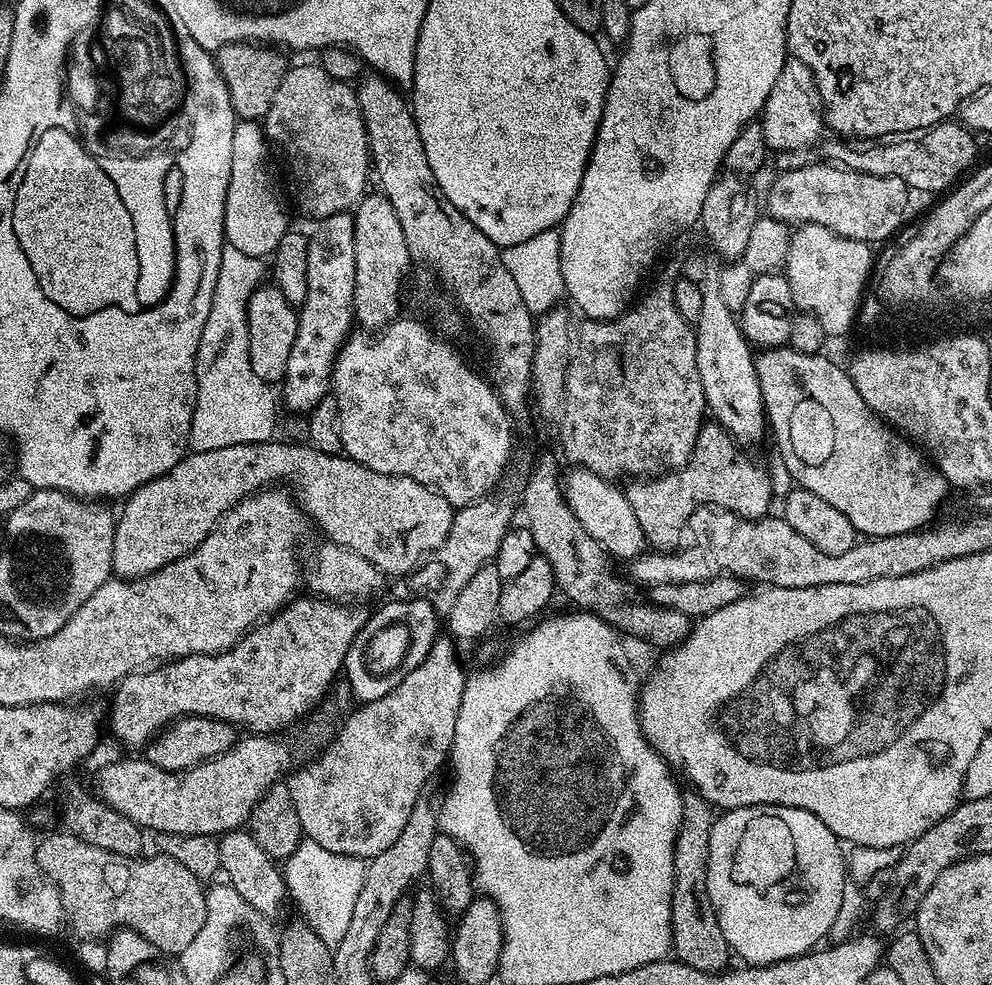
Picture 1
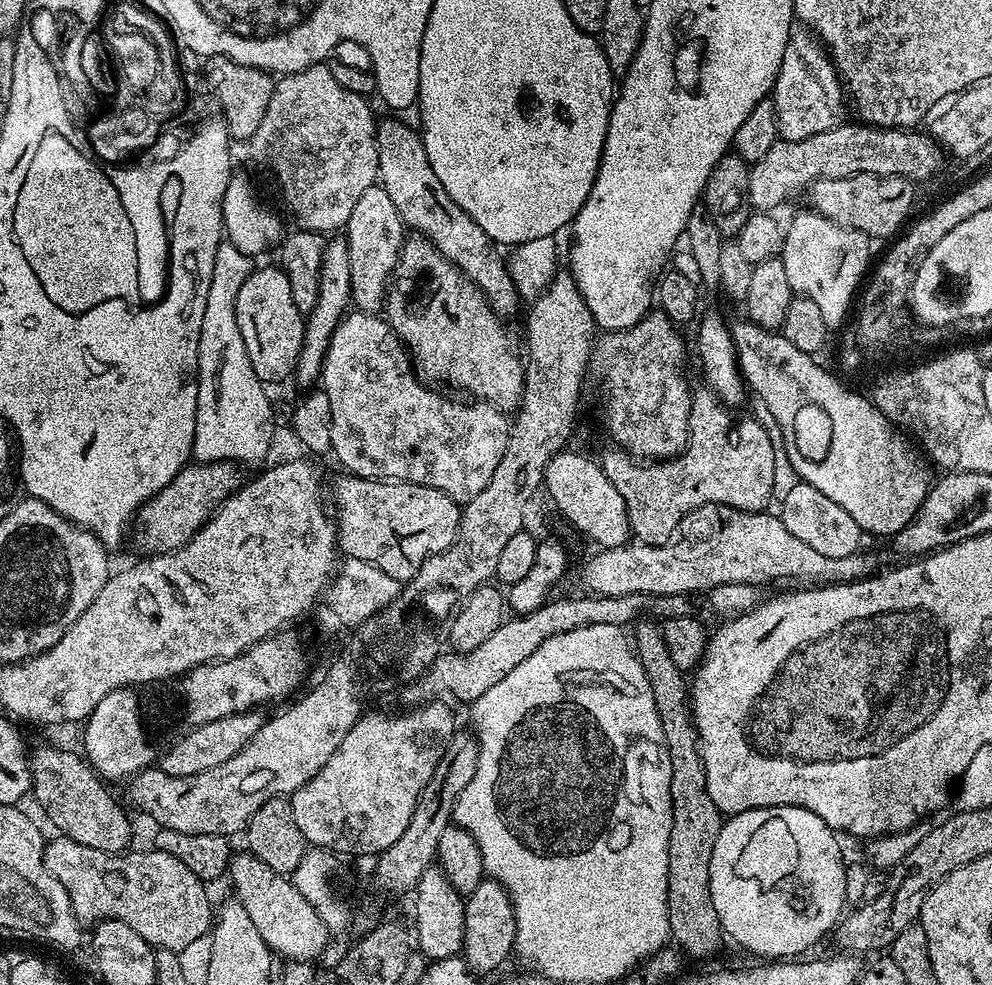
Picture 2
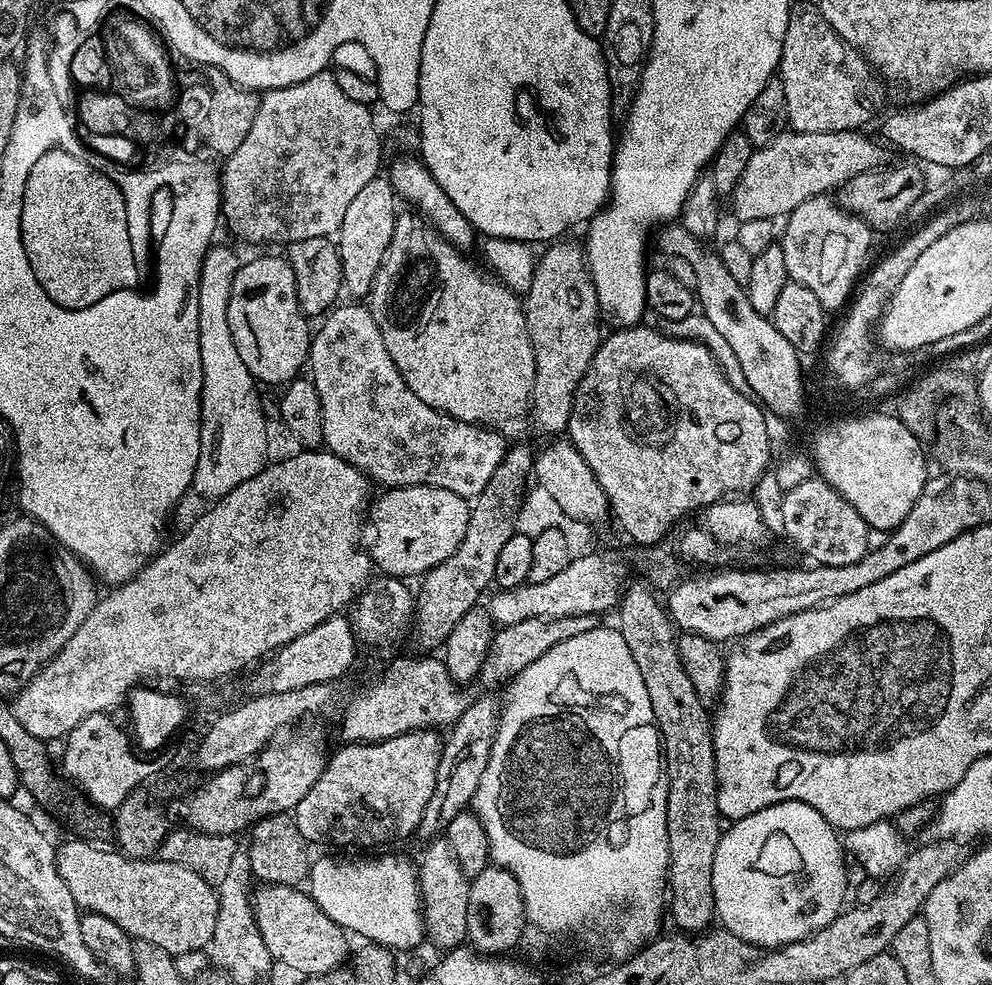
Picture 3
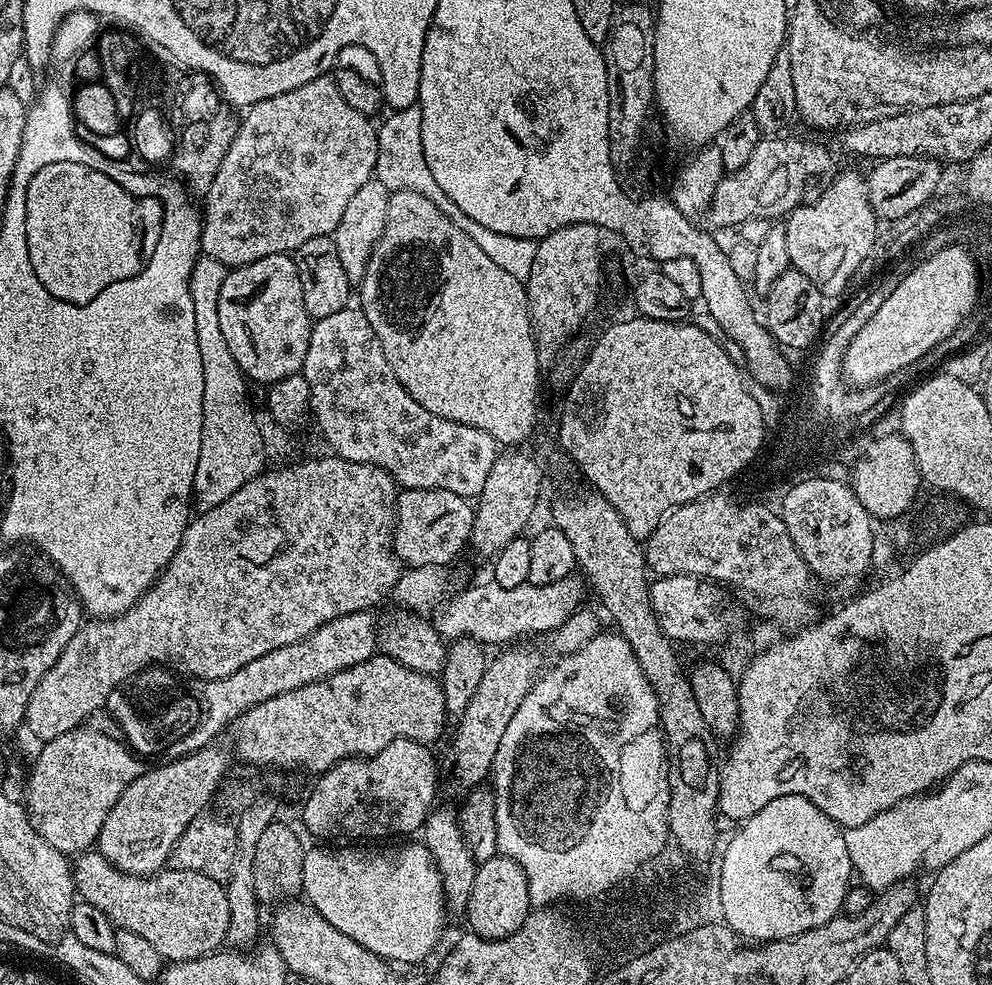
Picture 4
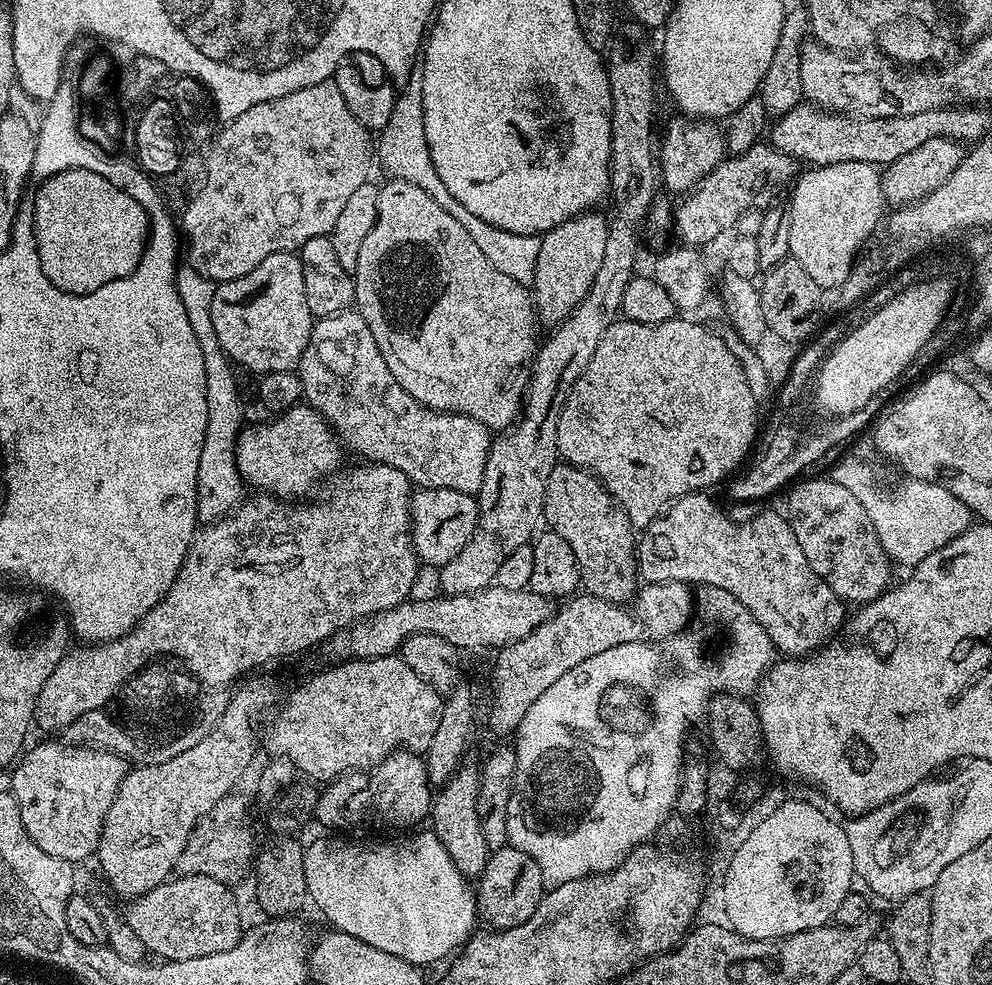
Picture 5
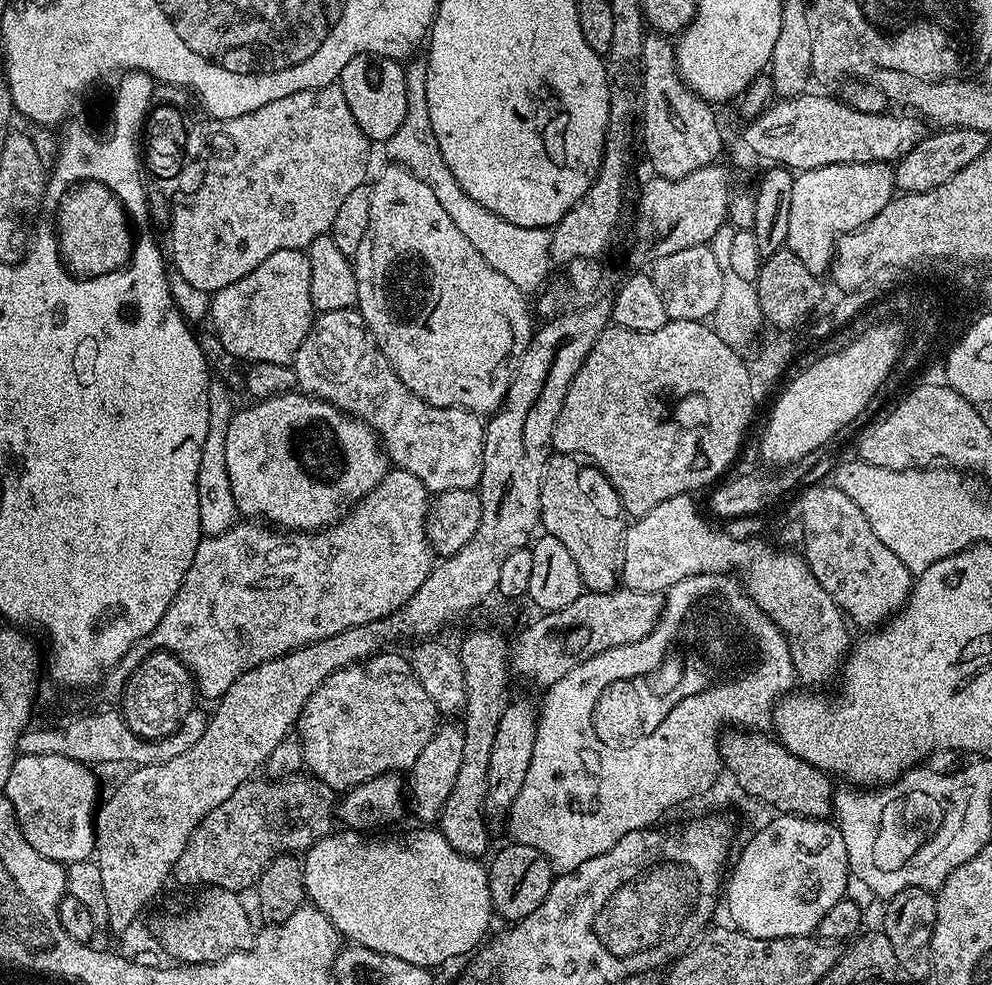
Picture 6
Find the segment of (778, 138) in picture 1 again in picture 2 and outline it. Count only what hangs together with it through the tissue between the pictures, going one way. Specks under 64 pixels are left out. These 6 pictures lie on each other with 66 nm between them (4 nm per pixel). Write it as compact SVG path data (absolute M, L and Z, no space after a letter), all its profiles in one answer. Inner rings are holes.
M804 30L793 31L788 38L786 54L782 54L782 66L778 66L776 81L770 93L770 99L776 111L776 130L781 140L801 140L810 138L814 134L822 134L822 130L830 130L841 123L846 108L846 96L838 79L835 67L830 66L830 57L818 43L815 35Z

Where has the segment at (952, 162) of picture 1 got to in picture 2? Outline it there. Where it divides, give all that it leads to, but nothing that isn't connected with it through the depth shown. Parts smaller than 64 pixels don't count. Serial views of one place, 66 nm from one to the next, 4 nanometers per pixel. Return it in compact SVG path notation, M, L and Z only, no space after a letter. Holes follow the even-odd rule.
M841 122L822 134L801 140L777 139L770 151L751 165L748 202L756 210L776 210L795 192L803 193L815 180L851 176L901 176L913 182L928 180L946 161L946 153L927 131L878 128L871 124Z

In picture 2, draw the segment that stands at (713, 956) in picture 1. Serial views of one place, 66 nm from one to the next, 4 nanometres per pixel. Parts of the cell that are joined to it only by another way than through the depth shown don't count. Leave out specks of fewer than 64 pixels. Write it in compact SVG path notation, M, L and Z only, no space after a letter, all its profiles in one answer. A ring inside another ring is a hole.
M644 618L635 625L635 628L634 652L640 657L640 664L644 667L648 685L652 687L656 709L660 712L660 723L664 725L662 743L670 754L670 802L672 803L670 850L668 851L670 940L685 957L693 956L696 960L704 960L719 950L720 940L722 941L718 910L714 910L714 898L710 898L710 858L714 854L714 842L718 842L722 813L718 810L718 806L714 806L714 798L710 798L706 790L706 772L700 757L700 742L696 738L696 728L692 724L690 686L686 681L685 673L681 672L678 666L674 666L672 652L666 650L664 634L659 623Z

